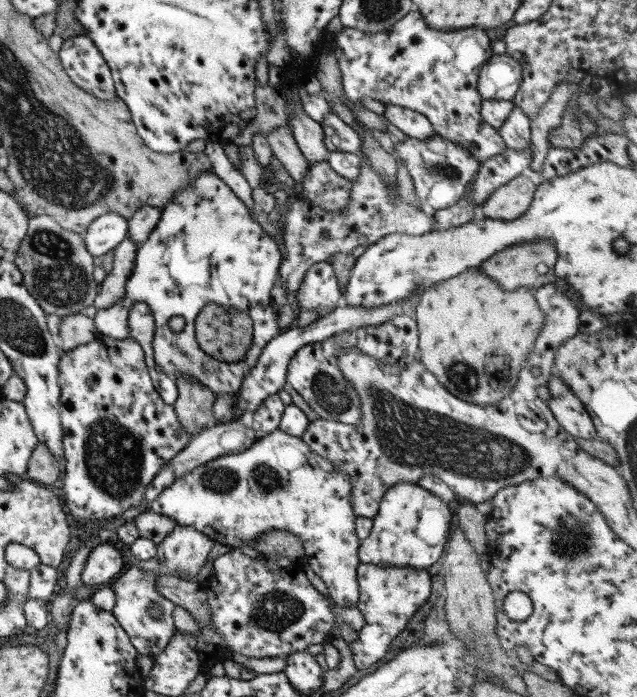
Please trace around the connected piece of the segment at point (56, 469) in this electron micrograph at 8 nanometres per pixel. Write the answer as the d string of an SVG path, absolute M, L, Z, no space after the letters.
M38 444L29 455L23 478L31 483L50 486L55 482L60 471L59 461L51 456L46 446Z

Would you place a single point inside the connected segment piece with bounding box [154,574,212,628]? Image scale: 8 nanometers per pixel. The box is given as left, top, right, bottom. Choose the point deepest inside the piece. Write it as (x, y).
(179, 591)

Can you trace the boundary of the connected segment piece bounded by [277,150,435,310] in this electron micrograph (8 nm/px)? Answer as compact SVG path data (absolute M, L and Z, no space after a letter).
M359 150L359 151L358 151L358 152L357 152L357 155L358 155L358 156L359 156L359 158L360 158L360 171L359 171L359 174L358 174L358 175L357 175L357 176L356 176L356 178L355 178L355 179L354 179L354 180L353 180L353 182L352 182L352 187L351 187L351 188L350 188L350 190L351 190L351 197L349 197L349 204L347 204L347 208L345 208L345 210L341 210L341 212L327 212L327 210L321 210L321 208L319 208L319 206L313 206L313 204L309 204L309 203L308 203L308 202L307 202L307 201L301 201L301 202L291 202L291 204L289 204L289 208L288 208L288 207L287 207L287 208L286 208L286 209L285 209L285 210L284 210L284 212L283 212L283 213L282 213L282 215L281 215L281 220L282 220L282 225L281 225L281 226L280 226L280 227L279 227L279 229L280 229L280 231L281 231L281 235L280 235L280 242L279 242L279 245L280 245L280 249L281 249L281 251L282 251L282 257L281 257L281 262L280 262L280 264L279 264L279 268L277 268L277 275L278 275L278 277L277 277L277 279L278 279L278 280L279 280L279 282L280 282L280 283L281 283L281 286L283 286L283 288L284 288L284 290L285 290L285 291L286 291L286 294L287 294L287 297L288 297L288 299L289 299L289 300L290 300L290 302L289 302L289 303L290 303L290 304L295 304L295 305L296 305L296 307L297 307L297 310L299 310L299 306L297 306L297 300L295 300L295 296L296 296L296 295L297 295L297 294L298 294L298 288L299 288L299 287L300 287L300 284L301 284L301 283L302 283L302 280L303 280L303 277L305 277L305 272L306 272L306 271L307 271L307 270L308 270L308 269L309 269L309 268L310 268L310 267L311 267L311 266L312 266L312 265L313 265L313 264L316 264L316 263L319 263L319 262L324 262L324 261L327 261L327 259L329 259L329 257L331 257L331 255L333 255L333 252L349 252L349 253L351 253L351 250L353 250L353 248L355 248L355 246L356 246L356 245L357 245L357 246L366 246L366 247L367 247L367 246L369 246L369 245L370 245L370 244L373 244L373 243L377 243L377 242L379 242L379 241L381 241L381 239L383 239L383 237L385 237L385 236L387 236L387 235L389 235L389 234L395 234L395 233L397 233L397 234L407 234L407 235L414 235L414 236L418 236L418 235L423 235L423 234L424 234L424 233L427 233L427 232L430 232L430 230L431 230L431 228L433 228L433 224L435 224L435 221L433 221L433 213L432 213L432 212L431 212L431 214L430 214L430 215L427 215L427 214L424 214L424 213L423 213L423 212L422 212L422 211L421 211L421 208L420 208L420 206L419 206L419 204L418 204L418 203L417 203L417 202L414 202L414 203L413 203L413 204L405 204L405 202L402 202L402 201L401 201L401 198L400 198L400 197L399 197L399 196L398 196L398 194L397 194L397 197L393 197L393 189L396 189L396 187L397 187L397 186L394 186L394 188L388 188L388 184L386 184L386 182L384 182L384 180L383 180L383 179L382 179L382 178L381 178L381 177L380 177L380 176L379 176L379 175L378 175L378 174L377 174L377 173L376 173L376 172L373 172L373 171L372 171L372 170L371 170L371 169L370 169L370 166L369 166L369 165L368 165L368 162L367 162L367 161L366 161L366 158L364 158L364 154L362 154L362 152L360 152L360 150Z

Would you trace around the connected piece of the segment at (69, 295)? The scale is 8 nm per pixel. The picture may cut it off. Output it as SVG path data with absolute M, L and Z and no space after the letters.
M29 215L26 234L16 252L14 262L17 268L20 268L23 286L45 314L61 318L68 314L92 310L92 302L97 294L95 289L99 284L93 281L92 272L95 266L80 234L62 230L50 216Z

